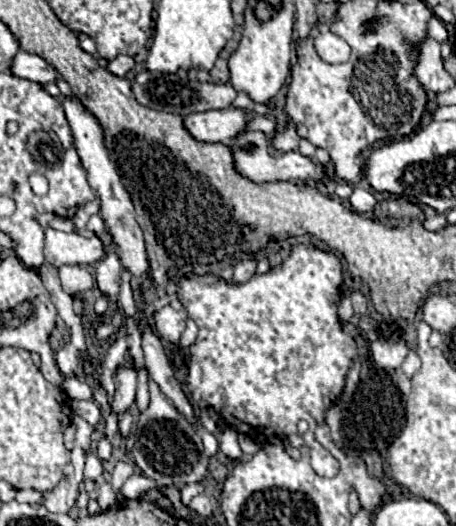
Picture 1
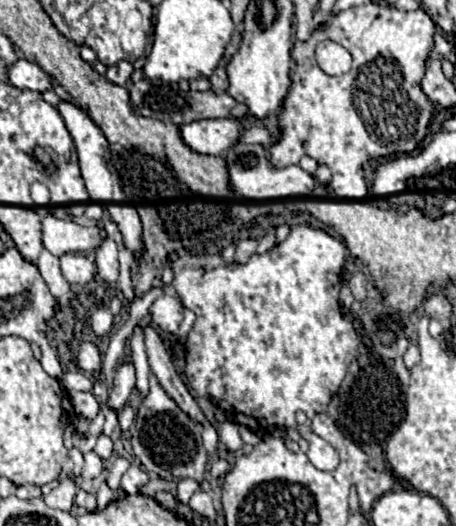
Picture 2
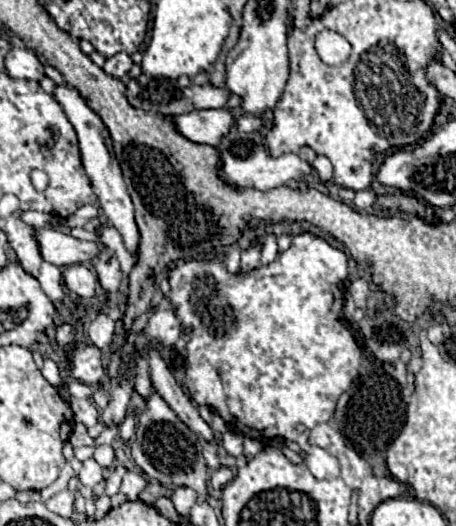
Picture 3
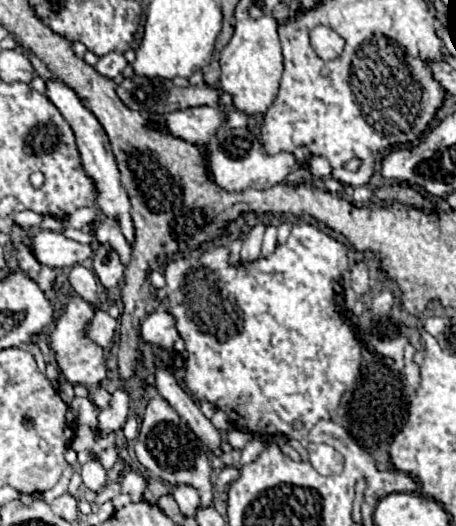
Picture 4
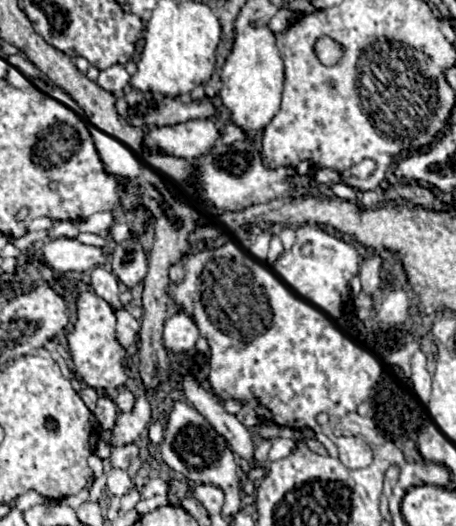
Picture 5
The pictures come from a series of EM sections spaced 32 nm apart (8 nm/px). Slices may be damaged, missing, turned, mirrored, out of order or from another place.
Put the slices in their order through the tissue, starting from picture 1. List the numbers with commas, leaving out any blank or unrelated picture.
1, 2, 3, 4, 5

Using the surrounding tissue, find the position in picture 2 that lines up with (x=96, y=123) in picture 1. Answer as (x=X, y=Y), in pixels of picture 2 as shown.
(x=97, y=133)

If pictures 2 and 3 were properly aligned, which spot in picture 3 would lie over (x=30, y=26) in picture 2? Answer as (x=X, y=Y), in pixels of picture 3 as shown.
(x=29, y=17)

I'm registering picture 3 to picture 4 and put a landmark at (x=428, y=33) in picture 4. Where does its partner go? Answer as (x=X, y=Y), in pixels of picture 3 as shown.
(x=434, y=40)

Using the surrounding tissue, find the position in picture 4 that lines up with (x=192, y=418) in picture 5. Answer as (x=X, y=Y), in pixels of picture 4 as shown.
(x=167, y=418)

